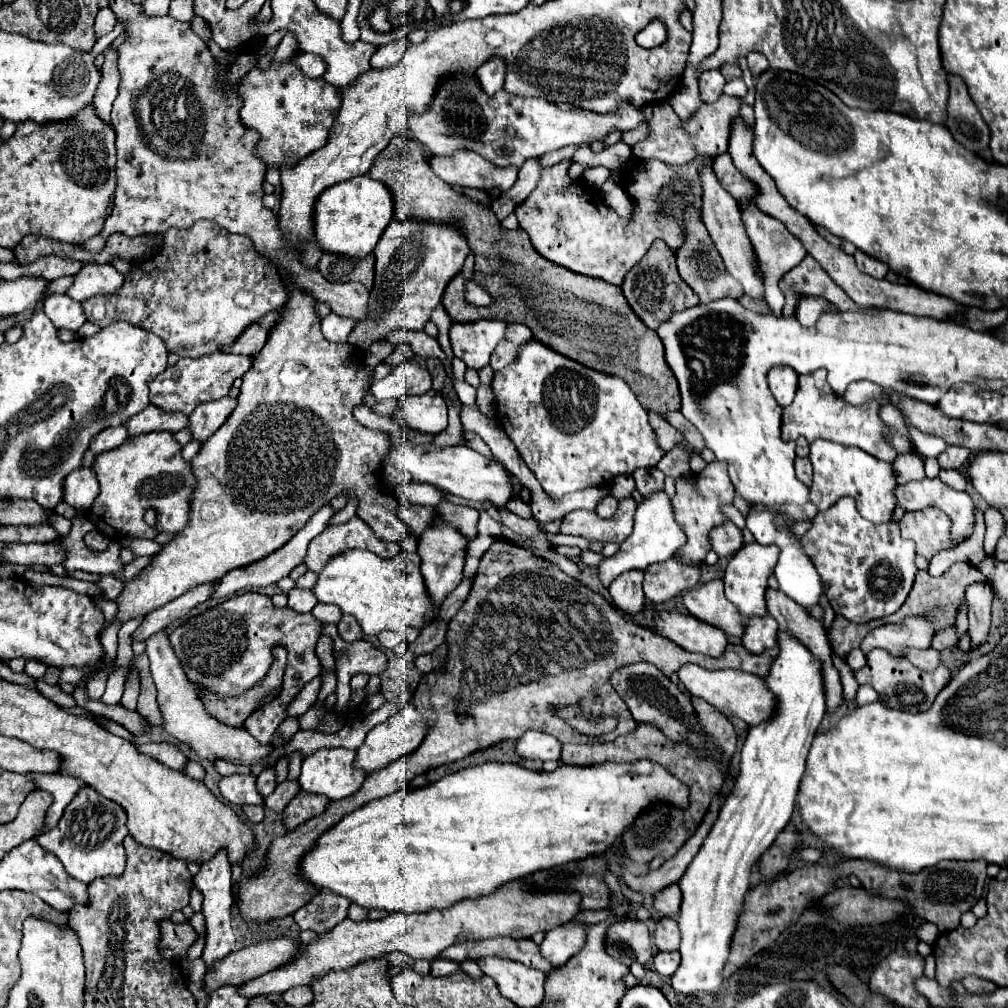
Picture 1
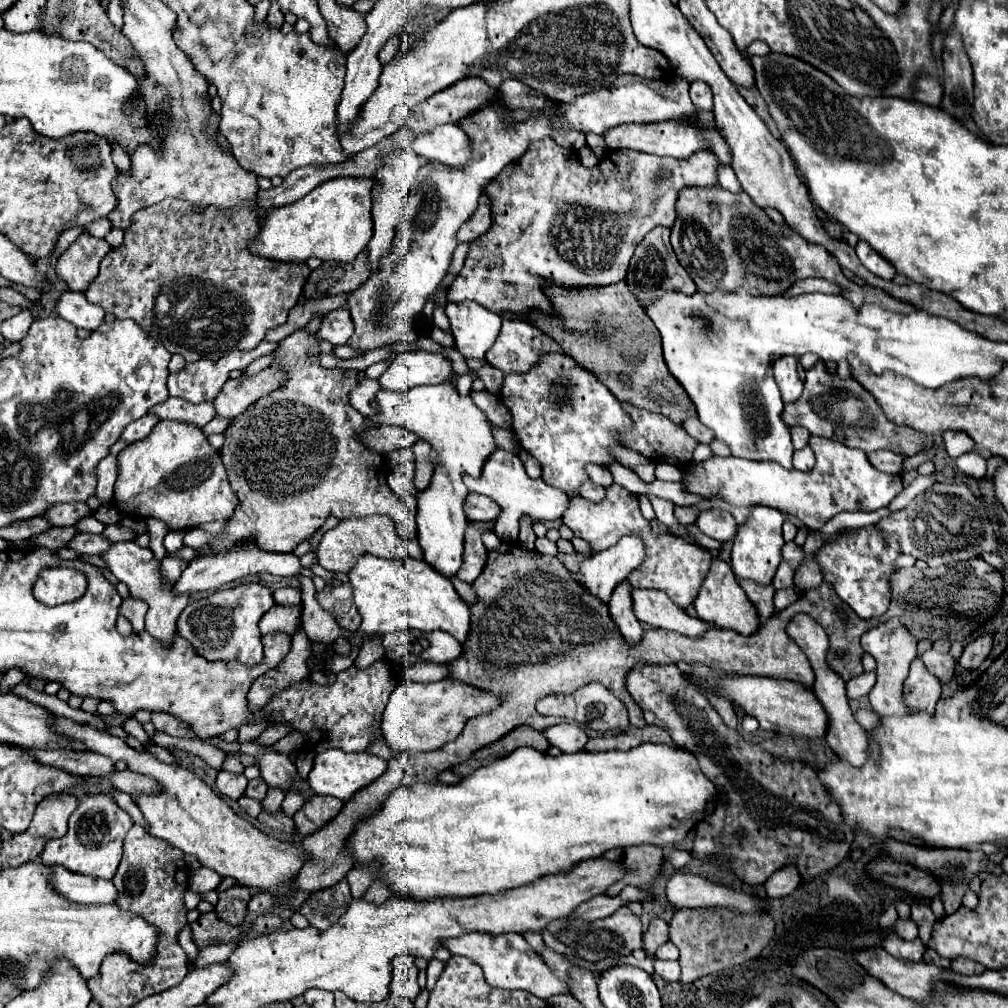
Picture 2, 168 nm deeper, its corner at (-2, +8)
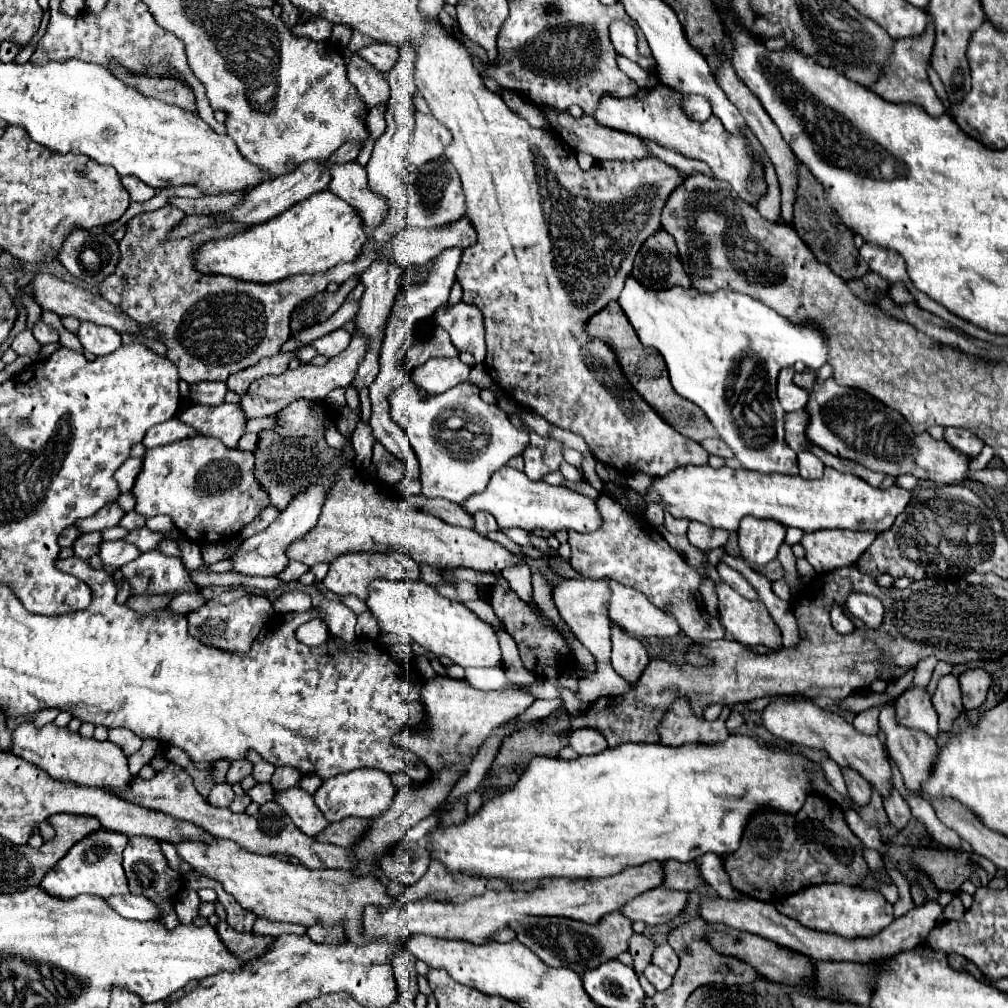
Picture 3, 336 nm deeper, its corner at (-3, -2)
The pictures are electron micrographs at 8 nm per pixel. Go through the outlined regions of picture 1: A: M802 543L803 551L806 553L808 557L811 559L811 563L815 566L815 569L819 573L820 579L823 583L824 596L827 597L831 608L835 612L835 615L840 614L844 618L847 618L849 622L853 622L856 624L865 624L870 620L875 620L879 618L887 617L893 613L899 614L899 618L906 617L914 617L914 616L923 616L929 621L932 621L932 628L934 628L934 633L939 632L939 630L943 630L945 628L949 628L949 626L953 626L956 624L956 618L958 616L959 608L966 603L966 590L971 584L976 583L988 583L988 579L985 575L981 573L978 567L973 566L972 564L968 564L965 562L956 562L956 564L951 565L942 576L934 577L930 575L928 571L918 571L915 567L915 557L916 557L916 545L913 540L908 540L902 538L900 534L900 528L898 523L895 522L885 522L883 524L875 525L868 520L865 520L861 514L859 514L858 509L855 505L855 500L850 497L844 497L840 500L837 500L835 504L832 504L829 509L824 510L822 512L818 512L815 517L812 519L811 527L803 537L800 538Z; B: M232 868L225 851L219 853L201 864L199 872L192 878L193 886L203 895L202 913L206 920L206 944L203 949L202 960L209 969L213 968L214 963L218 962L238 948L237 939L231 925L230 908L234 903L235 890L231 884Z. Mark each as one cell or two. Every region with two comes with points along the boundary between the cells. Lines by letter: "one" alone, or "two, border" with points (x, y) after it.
A: two, border (917, 570), (906, 598), (893, 612)
B: one

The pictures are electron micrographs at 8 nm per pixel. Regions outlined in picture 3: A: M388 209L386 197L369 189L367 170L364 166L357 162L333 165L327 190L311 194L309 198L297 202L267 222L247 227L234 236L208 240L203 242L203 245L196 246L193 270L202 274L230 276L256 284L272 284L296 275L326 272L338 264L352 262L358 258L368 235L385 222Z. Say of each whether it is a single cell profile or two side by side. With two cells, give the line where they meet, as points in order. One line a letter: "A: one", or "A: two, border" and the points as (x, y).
A: two, border (327, 190), (329, 189), (341, 197), (357, 211), (362, 227), (369, 234)

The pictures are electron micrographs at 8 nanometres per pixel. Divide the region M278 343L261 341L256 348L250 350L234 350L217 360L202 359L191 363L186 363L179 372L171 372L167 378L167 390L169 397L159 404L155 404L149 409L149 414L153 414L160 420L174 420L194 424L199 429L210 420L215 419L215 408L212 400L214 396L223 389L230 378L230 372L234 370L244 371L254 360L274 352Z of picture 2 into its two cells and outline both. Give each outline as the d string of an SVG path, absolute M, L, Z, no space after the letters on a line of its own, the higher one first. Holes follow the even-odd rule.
M261 341L256 348L250 350L235 349L217 360L202 359L186 363L179 372L168 374L166 386L169 397L183 398L183 400L187 400L187 402L192 402L193 404L212 401L214 396L217 396L220 390L223 389L224 384L230 380L230 372L234 370L244 371L254 360L273 353L277 346L278 343Z
M168 397L165 401L152 406L148 413L160 420L194 424L199 429L208 424L210 420L215 419L216 415L212 401L193 404L178 397Z

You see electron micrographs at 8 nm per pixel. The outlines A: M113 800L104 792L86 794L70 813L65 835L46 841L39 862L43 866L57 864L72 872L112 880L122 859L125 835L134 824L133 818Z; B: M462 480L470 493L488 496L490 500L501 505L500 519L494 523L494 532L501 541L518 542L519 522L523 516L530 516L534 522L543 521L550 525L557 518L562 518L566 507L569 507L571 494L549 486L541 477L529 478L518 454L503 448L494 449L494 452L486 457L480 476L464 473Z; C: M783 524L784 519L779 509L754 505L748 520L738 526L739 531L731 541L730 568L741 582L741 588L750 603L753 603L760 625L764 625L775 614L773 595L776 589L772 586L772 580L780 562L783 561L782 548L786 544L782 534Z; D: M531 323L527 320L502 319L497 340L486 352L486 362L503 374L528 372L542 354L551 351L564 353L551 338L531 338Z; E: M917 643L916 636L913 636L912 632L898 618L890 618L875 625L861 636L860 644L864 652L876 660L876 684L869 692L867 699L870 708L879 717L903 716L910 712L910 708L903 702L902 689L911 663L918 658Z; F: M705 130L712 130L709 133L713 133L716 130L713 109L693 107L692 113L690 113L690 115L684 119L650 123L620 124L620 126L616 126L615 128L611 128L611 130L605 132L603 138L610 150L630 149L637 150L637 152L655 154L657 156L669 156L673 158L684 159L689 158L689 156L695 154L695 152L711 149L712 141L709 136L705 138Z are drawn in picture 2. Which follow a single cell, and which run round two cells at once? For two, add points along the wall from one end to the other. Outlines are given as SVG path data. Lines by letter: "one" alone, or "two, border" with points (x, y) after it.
A: one
B: one
C: two, border (741, 582), (756, 582), (762, 586), (771, 585)
D: one
E: one
F: one

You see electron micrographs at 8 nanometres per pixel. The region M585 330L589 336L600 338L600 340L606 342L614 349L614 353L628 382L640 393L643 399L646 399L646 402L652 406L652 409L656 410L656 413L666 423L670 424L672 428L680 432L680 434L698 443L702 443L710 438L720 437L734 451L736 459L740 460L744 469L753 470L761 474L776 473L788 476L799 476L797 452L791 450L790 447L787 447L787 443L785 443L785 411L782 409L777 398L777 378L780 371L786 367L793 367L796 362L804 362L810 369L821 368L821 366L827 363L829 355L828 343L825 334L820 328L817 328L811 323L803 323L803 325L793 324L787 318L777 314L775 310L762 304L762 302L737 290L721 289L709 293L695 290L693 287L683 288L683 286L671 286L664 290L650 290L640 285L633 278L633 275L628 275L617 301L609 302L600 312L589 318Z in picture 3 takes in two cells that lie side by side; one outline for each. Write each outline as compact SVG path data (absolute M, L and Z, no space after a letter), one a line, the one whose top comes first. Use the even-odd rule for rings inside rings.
M628 275L628 278L624 281L624 287L622 287L622 291L620 291L617 304L620 305L624 315L628 318L636 334L638 334L640 342L650 349L657 350L657 352L662 355L663 361L665 361L669 372L671 385L674 387L675 392L682 396L682 398L686 398L686 400L693 402L704 411L707 419L710 419L710 423L712 423L714 429L717 430L717 434L721 440L726 442L727 446L730 446L734 451L736 459L740 460L744 469L753 470L761 474L776 473L788 476L799 476L797 452L791 450L790 447L787 447L787 443L785 443L785 411L782 409L777 398L777 378L780 371L786 367L793 367L796 362L804 362L810 369L821 368L821 366L827 363L829 355L828 343L825 334L820 328L817 328L811 323L803 323L803 325L793 324L787 318L777 314L775 310L762 304L762 302L759 302L748 294L738 292L737 290L721 289L709 293L695 290L693 287L683 288L683 286L671 286L664 290L650 290L640 285L640 283L633 278L633 275Z
M617 301L609 302L600 312L589 318L585 330L589 336L600 338L614 349L628 382L672 428L698 443L719 437L717 430L710 423L710 419L707 419L704 411L675 392L662 355L657 350L650 349L640 342L638 334L634 331L633 326L631 326Z

